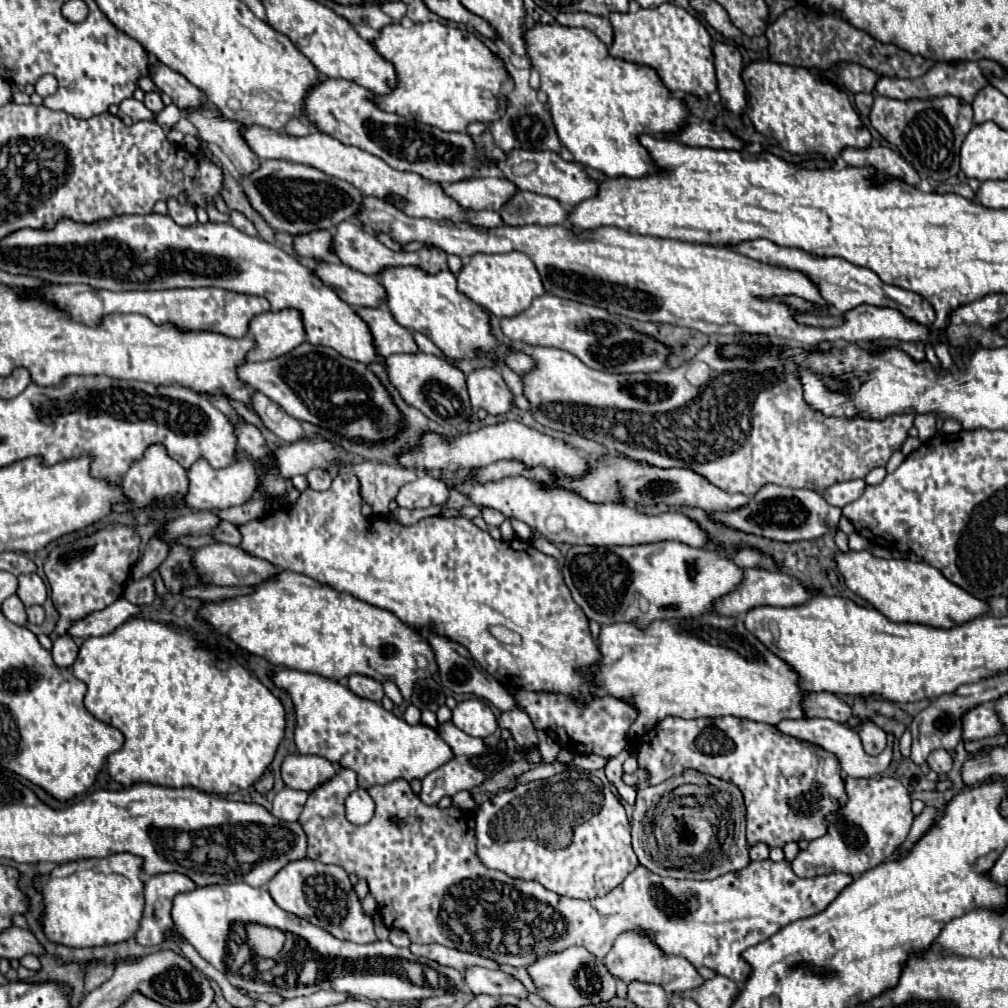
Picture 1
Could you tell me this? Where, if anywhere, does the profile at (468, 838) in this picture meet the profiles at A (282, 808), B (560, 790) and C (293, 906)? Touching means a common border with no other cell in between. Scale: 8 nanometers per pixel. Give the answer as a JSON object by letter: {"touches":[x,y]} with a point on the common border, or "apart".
{"A":{"touches":[303,806]},"B":{"touches":[537,880]},"C":{"touches":[329,864]}}

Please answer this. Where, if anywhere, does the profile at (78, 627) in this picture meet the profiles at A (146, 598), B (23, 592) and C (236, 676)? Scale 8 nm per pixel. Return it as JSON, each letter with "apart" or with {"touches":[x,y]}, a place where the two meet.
{"A":{"touches":[131,602]},"B":"apart","C":{"touches":[112,630]}}

